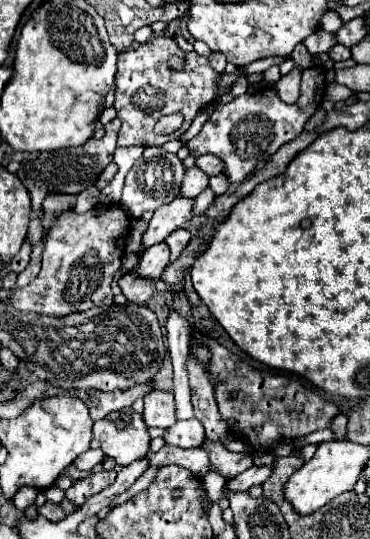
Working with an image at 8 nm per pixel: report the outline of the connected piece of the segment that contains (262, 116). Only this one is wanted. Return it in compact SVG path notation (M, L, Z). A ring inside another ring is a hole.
M310 67L302 73L302 87L300 99L294 105L286 105L280 101L278 93L270 87L256 91L252 95L240 95L228 105L218 105L210 119L202 125L200 133L186 143L192 157L200 155L216 155L224 163L224 173L228 175L230 183L242 183L258 165L260 161L268 161L284 143L296 139L304 129L304 123L314 115L320 107L324 95L324 69Z

